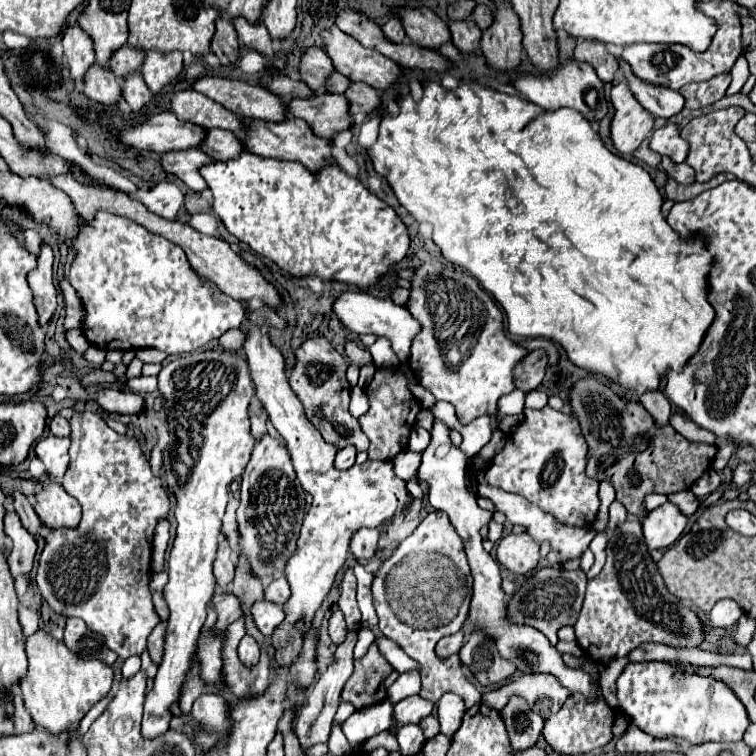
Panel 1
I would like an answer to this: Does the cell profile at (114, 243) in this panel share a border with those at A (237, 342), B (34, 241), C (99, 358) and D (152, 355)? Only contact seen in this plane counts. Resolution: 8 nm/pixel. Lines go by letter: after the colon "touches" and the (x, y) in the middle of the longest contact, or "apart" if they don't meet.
A: touches (228, 331)
B: apart
C: touches (98, 347)
D: touches (154, 348)

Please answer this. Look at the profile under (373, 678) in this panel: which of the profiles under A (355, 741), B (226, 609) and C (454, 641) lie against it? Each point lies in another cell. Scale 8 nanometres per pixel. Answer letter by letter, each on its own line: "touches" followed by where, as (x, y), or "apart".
A: touches (372, 704)
B: apart
C: apart

